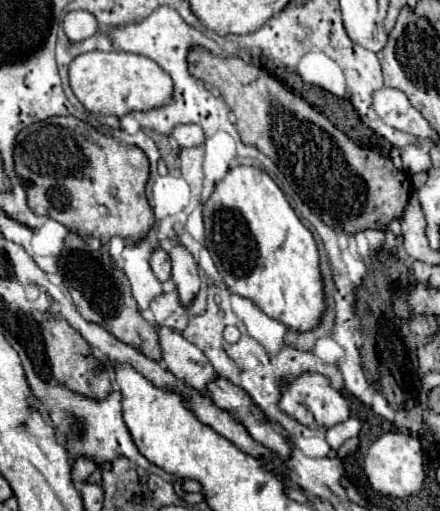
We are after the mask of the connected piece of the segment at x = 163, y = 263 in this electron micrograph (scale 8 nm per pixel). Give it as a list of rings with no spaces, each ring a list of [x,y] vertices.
[[[161,246],[155,248],[155,252],[153,252],[153,256],[151,256],[149,262],[151,262],[153,274],[155,274],[161,282],[167,282],[167,280],[171,278],[171,262],[169,262],[169,254],[167,254]]]

